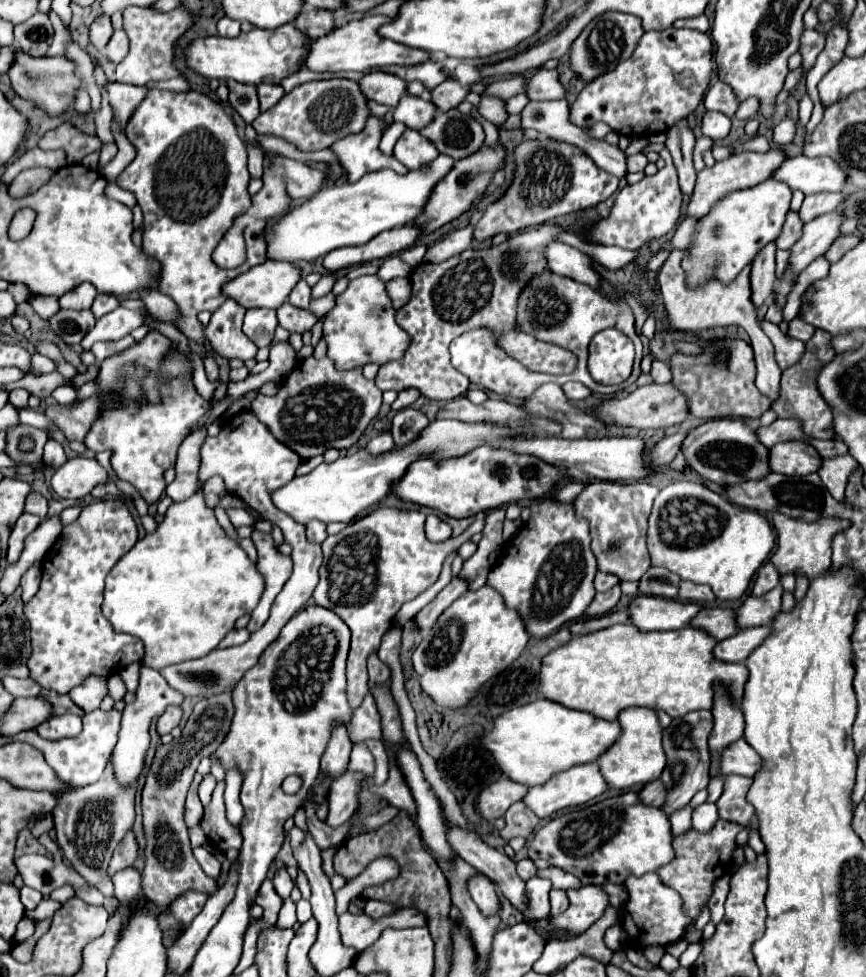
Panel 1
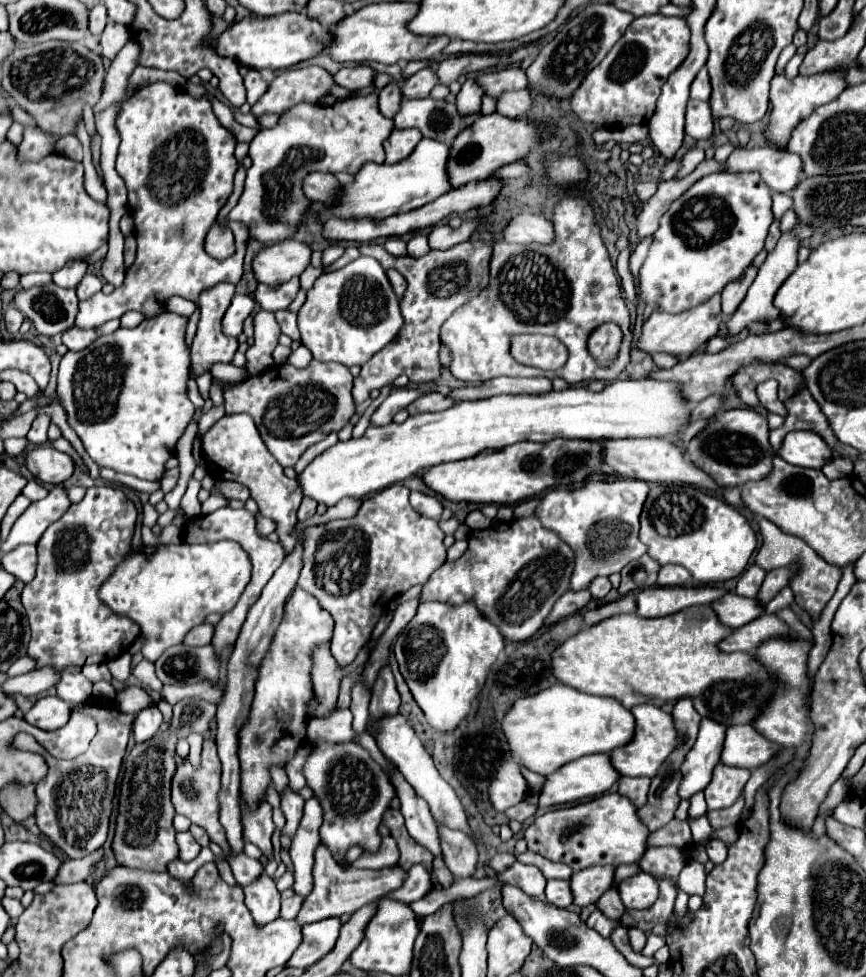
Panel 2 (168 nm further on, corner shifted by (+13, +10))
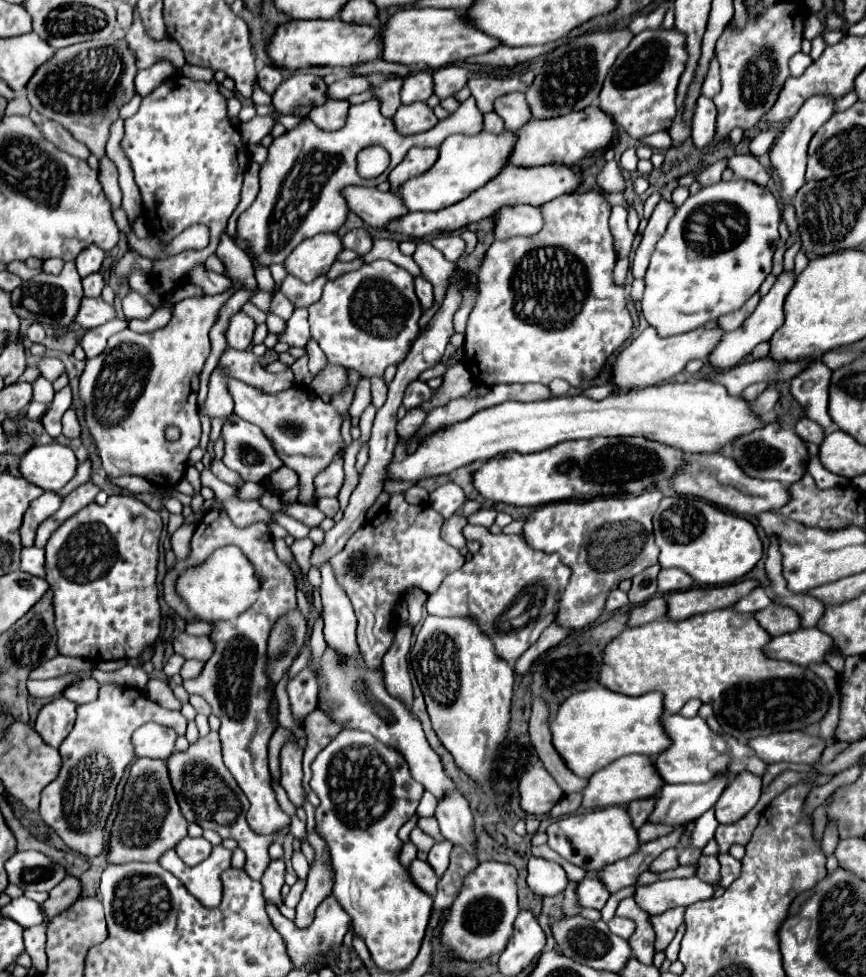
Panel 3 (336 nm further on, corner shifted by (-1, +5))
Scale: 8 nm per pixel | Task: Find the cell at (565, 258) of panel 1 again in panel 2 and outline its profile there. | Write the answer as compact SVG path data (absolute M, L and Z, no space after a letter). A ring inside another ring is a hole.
M524 212L502 230L506 242L516 244L552 244L554 242L554 226L544 216Z

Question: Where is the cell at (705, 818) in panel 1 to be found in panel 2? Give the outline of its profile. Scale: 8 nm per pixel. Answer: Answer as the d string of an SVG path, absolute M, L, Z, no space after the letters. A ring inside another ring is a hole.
M704 814L704 816L698 816L698 818L688 818L688 824L690 824L692 838L694 838L696 844L706 846L706 844L712 840L712 832L714 832L714 830L712 830L706 814Z

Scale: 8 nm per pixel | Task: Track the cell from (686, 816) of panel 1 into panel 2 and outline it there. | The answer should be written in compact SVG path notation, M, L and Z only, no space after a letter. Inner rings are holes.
M672 820L668 826L652 832L648 836L648 846L690 846L692 838L690 838L690 828L686 826L686 822L682 820Z

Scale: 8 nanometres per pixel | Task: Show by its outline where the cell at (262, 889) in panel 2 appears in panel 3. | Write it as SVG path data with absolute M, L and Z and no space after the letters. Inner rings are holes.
M276 859L276 861L270 861L268 869L264 871L262 875L262 887L264 887L264 897L266 899L272 899L276 905L282 903L282 897L280 897L280 889L284 885L284 873L286 873L286 865L282 859Z

